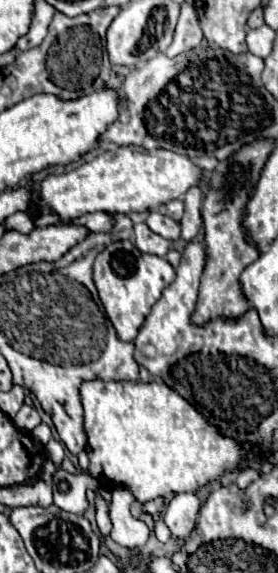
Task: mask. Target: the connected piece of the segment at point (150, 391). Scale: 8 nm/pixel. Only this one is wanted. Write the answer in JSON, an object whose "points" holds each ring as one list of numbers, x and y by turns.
{"points":[[91,379,81,383,81,403,83,403,83,427,87,435,87,455,89,471,95,479,107,479,115,485,127,487,133,497,141,503,153,501,157,497,169,497,171,493,197,491,203,485,217,479,223,471,235,469,243,457,255,457,261,449,247,453,243,447,237,447,233,439,217,435,215,427,205,423,205,417,195,411,181,395,169,389,163,381,101,381]]}

